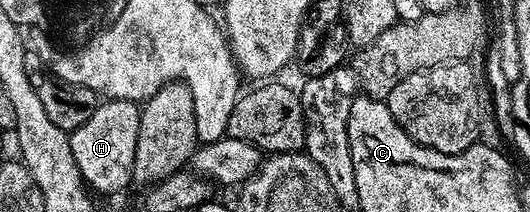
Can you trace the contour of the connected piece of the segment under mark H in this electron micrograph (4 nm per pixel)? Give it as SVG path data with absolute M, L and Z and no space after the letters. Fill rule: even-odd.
M110 99L97 106L95 113L91 113L91 117L70 134L69 144L75 165L79 165L82 179L94 192L113 195L133 183L135 141L139 141L140 116L141 107L138 104L129 99Z

